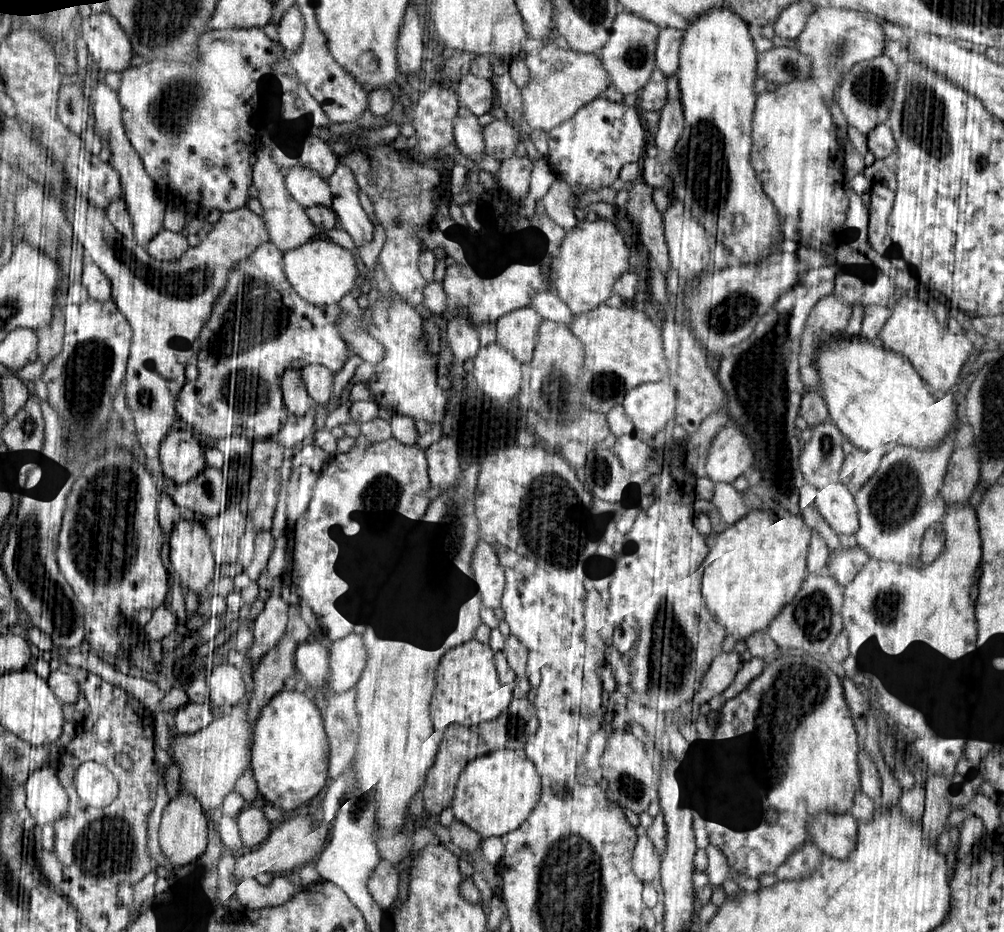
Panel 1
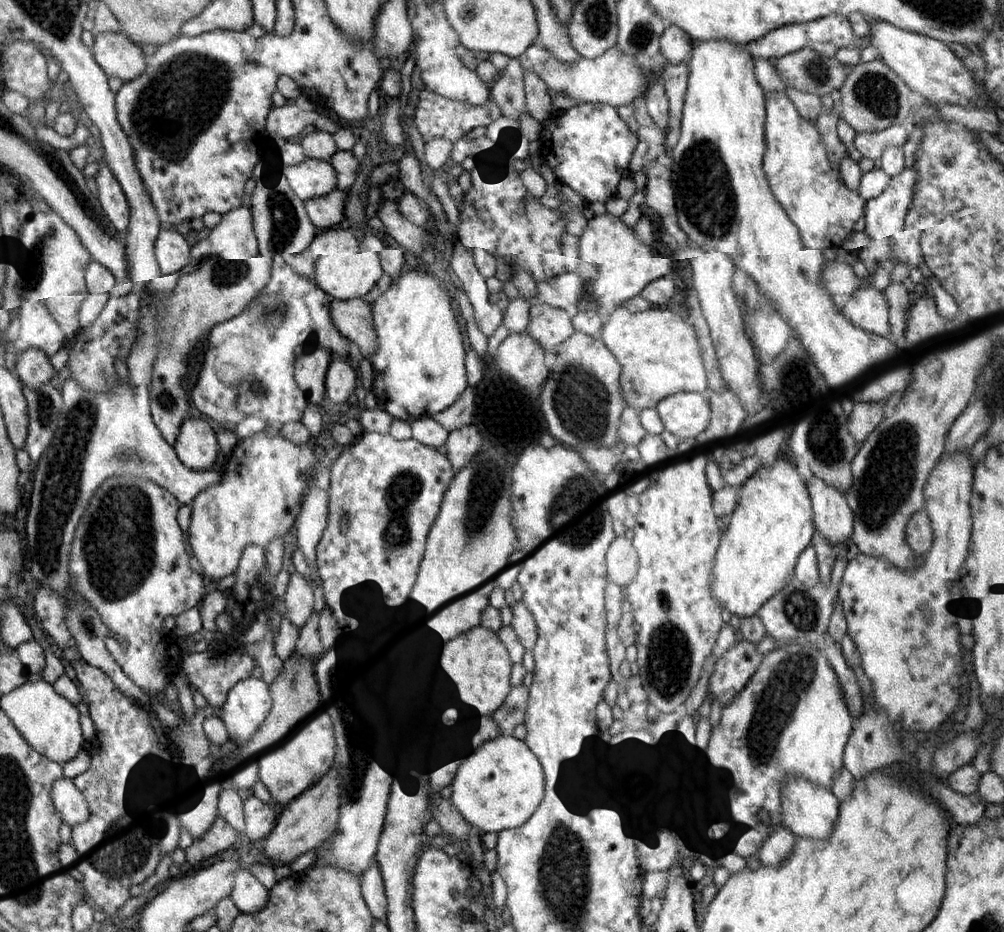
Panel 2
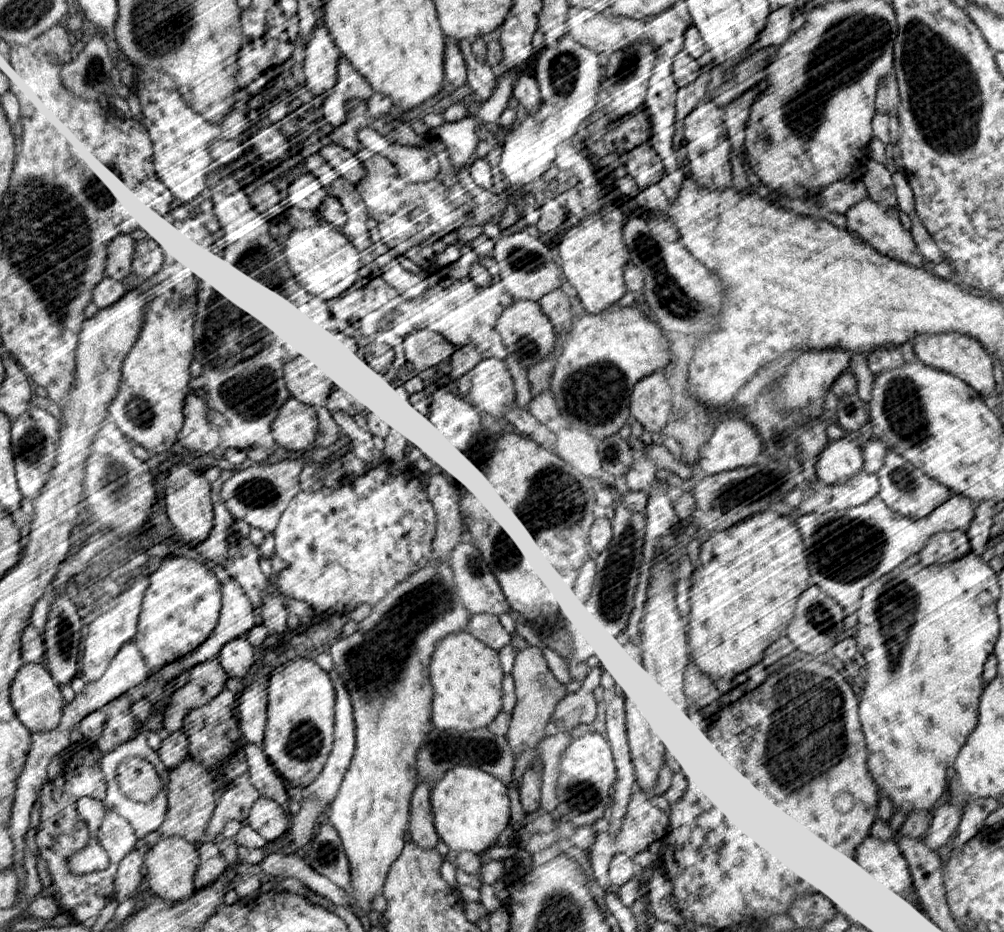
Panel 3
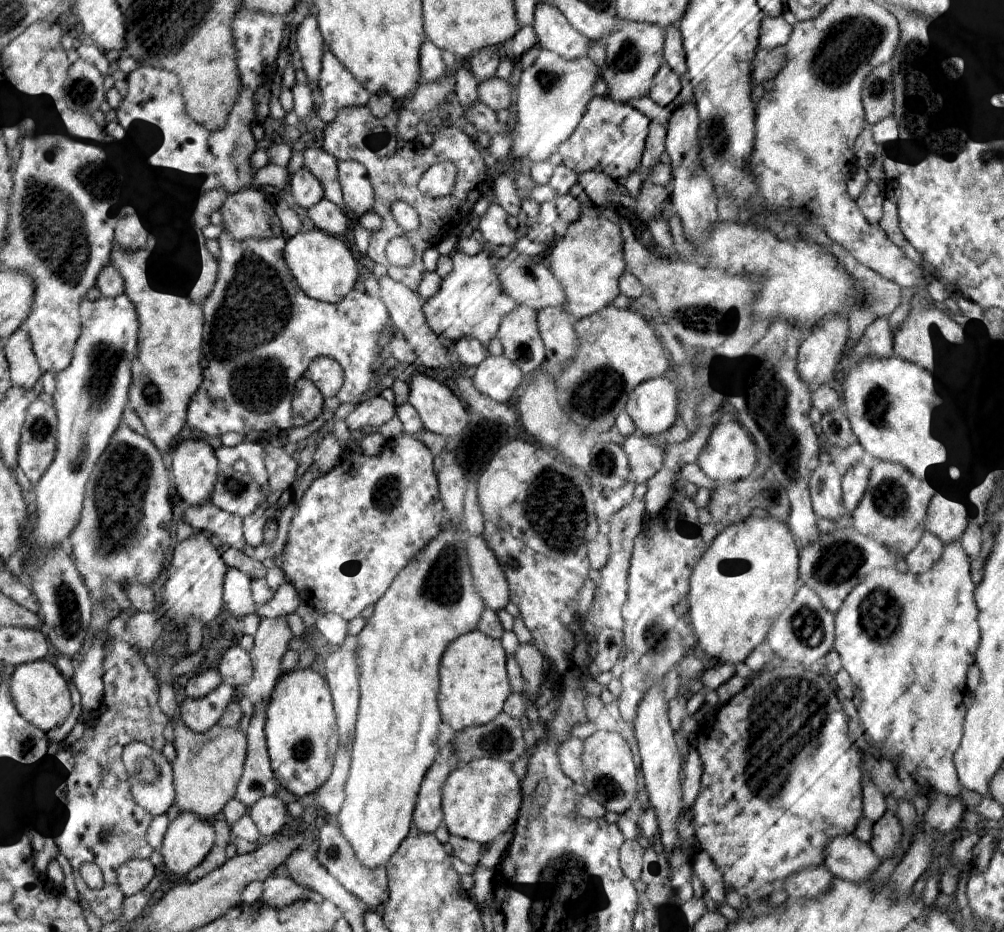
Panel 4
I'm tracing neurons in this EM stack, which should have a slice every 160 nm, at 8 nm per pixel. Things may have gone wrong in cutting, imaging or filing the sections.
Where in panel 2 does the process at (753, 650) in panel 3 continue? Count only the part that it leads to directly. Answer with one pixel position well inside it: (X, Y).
(774, 521)

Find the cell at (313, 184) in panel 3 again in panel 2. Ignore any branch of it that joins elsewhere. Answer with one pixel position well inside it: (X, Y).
(314, 178)

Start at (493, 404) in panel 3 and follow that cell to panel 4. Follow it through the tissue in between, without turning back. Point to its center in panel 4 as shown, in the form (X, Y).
(499, 378)

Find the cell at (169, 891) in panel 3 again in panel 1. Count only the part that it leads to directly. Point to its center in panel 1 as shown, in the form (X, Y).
(183, 833)

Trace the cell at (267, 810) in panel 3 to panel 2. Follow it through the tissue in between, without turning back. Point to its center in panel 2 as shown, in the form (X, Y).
(260, 820)

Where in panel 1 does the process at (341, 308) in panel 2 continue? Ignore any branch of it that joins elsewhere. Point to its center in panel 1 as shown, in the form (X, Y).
(366, 348)

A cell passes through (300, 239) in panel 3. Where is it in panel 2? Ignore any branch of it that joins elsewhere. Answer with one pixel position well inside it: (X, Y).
(349, 266)

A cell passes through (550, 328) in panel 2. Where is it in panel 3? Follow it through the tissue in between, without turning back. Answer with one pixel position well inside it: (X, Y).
(531, 337)

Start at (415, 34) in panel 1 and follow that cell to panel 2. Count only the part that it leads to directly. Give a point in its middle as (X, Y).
(392, 32)

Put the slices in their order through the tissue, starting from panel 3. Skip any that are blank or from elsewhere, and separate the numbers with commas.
3, 4, 1, 2

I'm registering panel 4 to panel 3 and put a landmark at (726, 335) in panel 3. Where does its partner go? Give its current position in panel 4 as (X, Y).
(718, 343)

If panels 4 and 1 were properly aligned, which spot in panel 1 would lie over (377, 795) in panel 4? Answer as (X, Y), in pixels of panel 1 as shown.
(385, 790)

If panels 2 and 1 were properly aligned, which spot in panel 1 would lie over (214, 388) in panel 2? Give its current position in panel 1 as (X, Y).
(194, 390)

